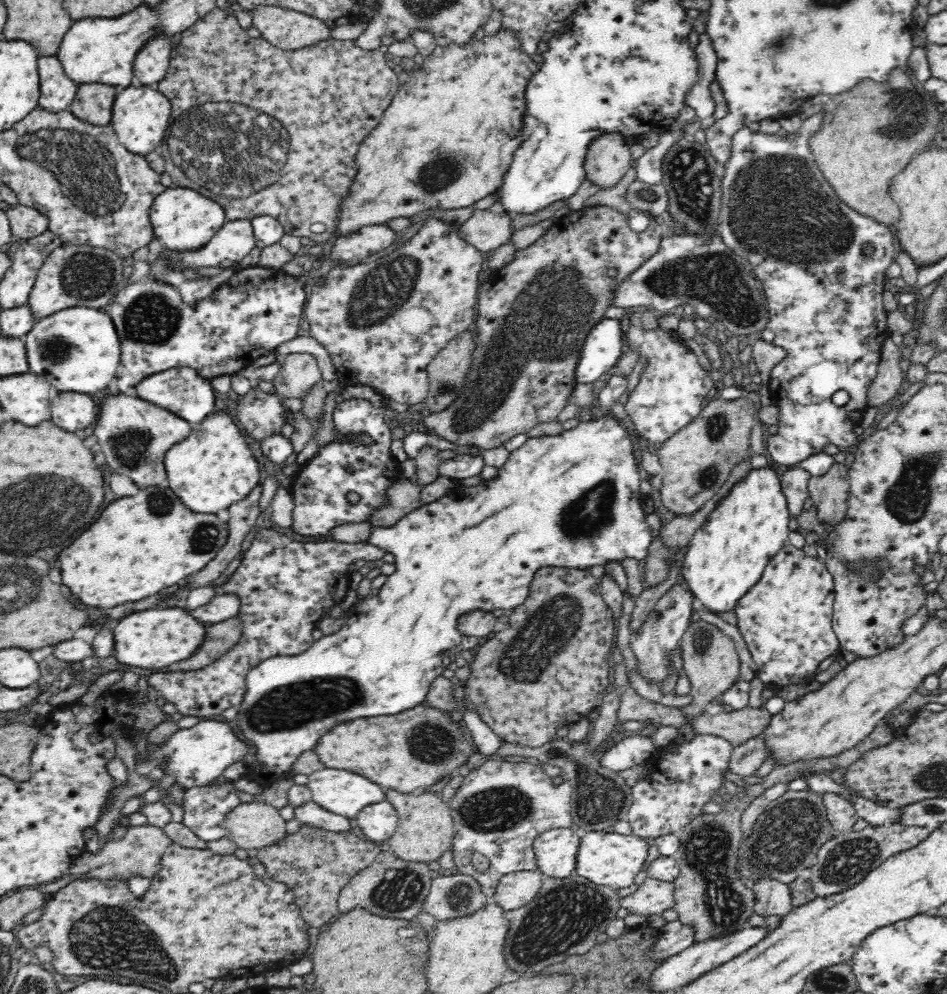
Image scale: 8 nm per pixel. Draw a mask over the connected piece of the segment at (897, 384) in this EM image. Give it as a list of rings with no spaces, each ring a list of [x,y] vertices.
[[[888,338],[882,344],[878,374],[870,383],[867,392],[867,406],[880,406],[892,400],[904,384],[904,372],[900,368],[900,346]]]

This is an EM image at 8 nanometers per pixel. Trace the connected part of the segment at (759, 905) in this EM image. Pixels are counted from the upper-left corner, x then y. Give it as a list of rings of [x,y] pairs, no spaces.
[[[762,878],[754,882],[753,891],[755,892],[754,912],[765,916],[781,916],[792,911],[792,897],[790,887],[787,884]]]

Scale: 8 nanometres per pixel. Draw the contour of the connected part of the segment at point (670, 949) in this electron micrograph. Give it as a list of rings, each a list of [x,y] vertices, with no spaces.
[[[679,920],[668,922],[660,928],[659,938],[651,949],[651,960],[663,960],[676,956],[695,944],[694,927]]]

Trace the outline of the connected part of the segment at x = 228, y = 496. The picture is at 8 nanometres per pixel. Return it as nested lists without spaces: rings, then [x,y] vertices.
[[[213,412],[193,428],[196,434],[192,432],[164,456],[170,488],[190,510],[216,515],[219,510],[246,498],[258,486],[260,466],[244,439],[243,430],[228,413]]]

